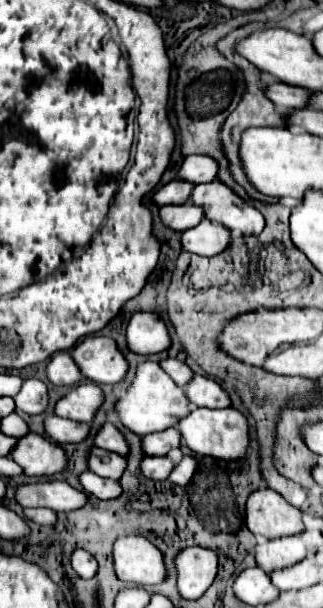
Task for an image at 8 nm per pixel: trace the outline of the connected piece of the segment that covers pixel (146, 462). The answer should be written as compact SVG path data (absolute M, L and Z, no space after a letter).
M146 456L140 462L140 474L150 480L166 480L174 468L174 460L168 456Z

